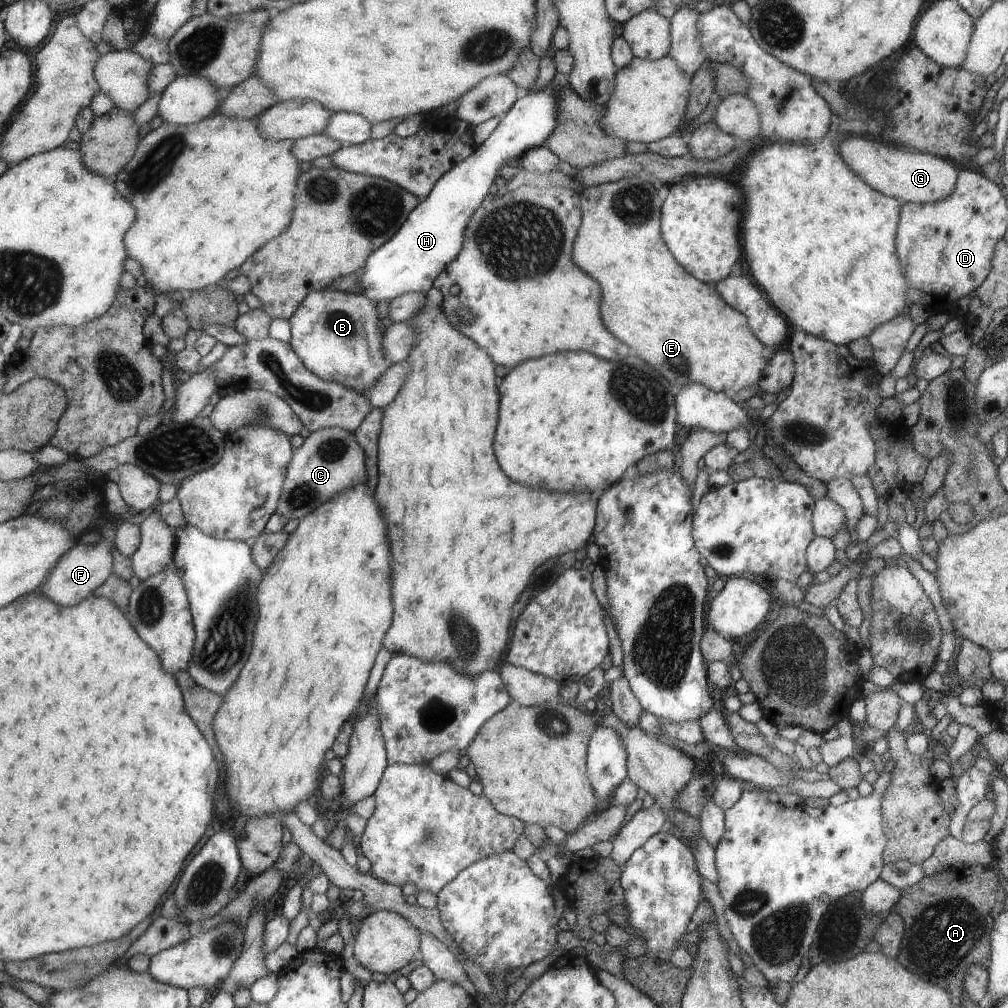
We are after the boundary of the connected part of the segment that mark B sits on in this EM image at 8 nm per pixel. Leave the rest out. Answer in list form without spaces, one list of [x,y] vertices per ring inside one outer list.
[[[330,287],[312,292],[289,322],[289,344],[306,368],[324,381],[342,382],[348,388],[362,393],[393,366],[382,352],[384,332],[380,328],[376,302],[370,302],[370,298],[362,293],[348,294]]]

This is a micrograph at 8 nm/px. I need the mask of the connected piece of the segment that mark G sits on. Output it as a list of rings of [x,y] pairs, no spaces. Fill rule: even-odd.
[[[850,136],[837,144],[841,158],[877,192],[902,202],[928,203],[946,200],[957,187],[961,167],[928,152],[905,150],[888,142],[870,142],[862,136]]]

